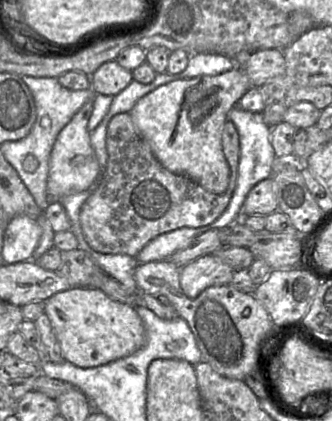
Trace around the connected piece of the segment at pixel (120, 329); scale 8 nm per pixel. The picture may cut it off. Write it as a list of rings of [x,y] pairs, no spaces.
[[[72,287],[44,302],[63,358],[80,368],[92,368],[130,356],[146,342],[144,324],[135,306],[107,296],[97,288]]]

